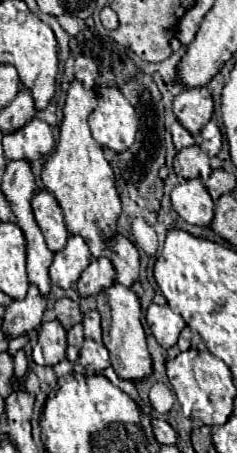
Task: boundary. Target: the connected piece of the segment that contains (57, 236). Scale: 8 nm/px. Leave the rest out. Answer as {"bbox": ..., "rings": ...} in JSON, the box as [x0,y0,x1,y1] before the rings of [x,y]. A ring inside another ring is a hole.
{"bbox":[32,191,68,251],"rings":[[[38,191],[32,199],[32,209],[34,209],[36,223],[44,233],[48,249],[60,251],[68,241],[68,229],[58,201],[50,191]]]}

